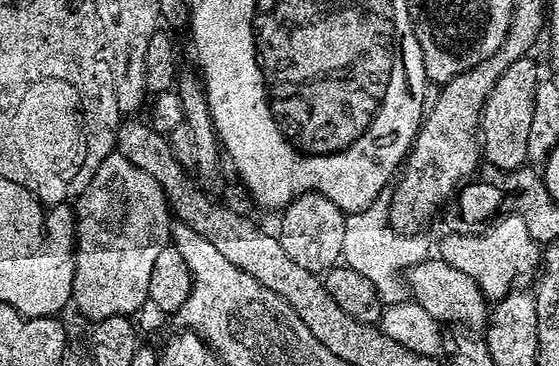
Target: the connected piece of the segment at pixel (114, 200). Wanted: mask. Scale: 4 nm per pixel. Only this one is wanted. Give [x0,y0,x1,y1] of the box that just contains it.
[71,152,174,320]

